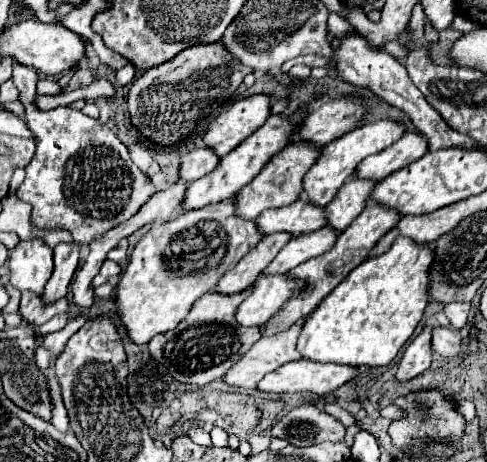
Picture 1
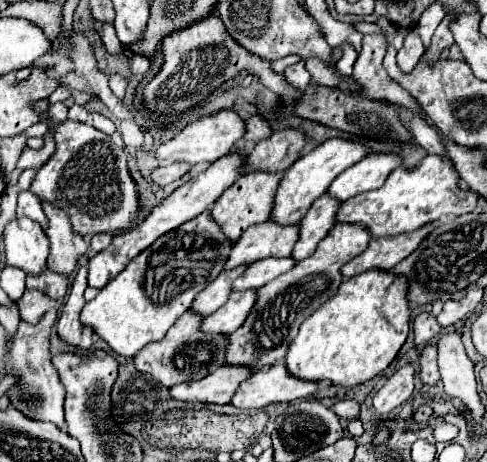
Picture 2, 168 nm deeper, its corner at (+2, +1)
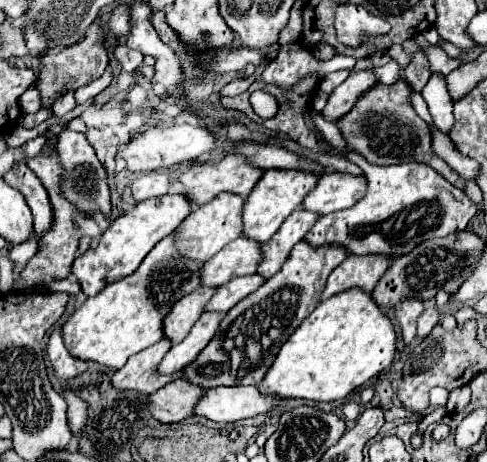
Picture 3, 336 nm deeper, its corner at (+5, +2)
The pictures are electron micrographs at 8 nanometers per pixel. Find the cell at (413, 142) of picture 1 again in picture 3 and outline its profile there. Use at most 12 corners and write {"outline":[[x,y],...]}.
{"outline":[[323,174],[301,208],[325,216],[351,208],[365,176]]}

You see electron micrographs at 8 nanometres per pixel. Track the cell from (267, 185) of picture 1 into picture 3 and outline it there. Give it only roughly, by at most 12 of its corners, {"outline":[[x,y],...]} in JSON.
{"outline":[[219,194],[177,228],[197,264],[241,236],[243,198]]}

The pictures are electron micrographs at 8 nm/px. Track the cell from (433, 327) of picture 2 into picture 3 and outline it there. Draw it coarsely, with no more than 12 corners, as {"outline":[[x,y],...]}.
{"outline":[[405,298],[395,308],[403,342],[415,340],[417,318],[425,310],[417,298]]}

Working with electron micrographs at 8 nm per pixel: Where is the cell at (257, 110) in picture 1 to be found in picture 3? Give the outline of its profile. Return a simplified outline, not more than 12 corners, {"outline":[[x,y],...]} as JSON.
{"outline":[[155,126],[117,156],[131,172],[167,170],[213,150],[201,126]]}

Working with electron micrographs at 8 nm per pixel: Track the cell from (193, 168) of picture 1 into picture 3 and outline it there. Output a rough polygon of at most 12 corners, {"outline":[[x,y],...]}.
{"outline":[[167,172],[141,174],[131,184],[135,202],[165,196]]}

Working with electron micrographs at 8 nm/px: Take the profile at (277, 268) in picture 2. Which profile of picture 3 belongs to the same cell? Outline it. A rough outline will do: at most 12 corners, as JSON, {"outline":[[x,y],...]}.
{"outline":[[259,274],[235,278],[213,294],[205,312],[227,312],[255,292]]}

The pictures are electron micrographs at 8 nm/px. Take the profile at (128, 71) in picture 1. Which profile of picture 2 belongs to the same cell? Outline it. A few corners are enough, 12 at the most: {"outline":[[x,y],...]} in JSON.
{"outline":[[134,54],[130,59],[132,74],[145,74],[150,60]]}

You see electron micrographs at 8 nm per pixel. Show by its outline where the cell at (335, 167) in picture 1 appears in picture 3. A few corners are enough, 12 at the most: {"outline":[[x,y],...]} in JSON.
{"outline":[[265,170],[243,204],[243,236],[277,232],[317,184],[301,170]]}

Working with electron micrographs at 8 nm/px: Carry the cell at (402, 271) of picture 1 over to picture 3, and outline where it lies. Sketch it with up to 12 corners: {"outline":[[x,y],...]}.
{"outline":[[361,290],[321,302],[259,382],[335,402],[395,356]]}

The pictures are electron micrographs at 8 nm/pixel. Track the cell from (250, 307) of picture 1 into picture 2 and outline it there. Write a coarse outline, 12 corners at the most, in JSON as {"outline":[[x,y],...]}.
{"outline":[[234,291],[204,319],[208,333],[234,333],[256,305],[258,291]]}

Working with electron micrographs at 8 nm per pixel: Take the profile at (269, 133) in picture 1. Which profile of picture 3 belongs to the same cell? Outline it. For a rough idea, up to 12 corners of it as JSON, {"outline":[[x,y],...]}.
{"outline":[[183,194],[137,204],[75,258],[91,298],[133,274],[191,214]]}

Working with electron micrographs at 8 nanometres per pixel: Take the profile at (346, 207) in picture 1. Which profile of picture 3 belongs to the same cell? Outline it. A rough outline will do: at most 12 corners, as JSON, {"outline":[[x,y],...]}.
{"outline":[[295,210],[261,244],[257,274],[271,278],[317,214]]}

